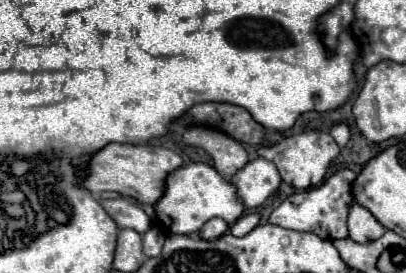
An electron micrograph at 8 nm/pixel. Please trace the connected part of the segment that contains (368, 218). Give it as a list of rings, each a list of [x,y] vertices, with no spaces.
[[[355,203],[349,211],[349,219],[347,219],[347,225],[349,225],[349,237],[355,241],[355,243],[369,243],[369,241],[375,241],[379,239],[387,229],[371,215],[369,209],[365,209],[363,205]]]

